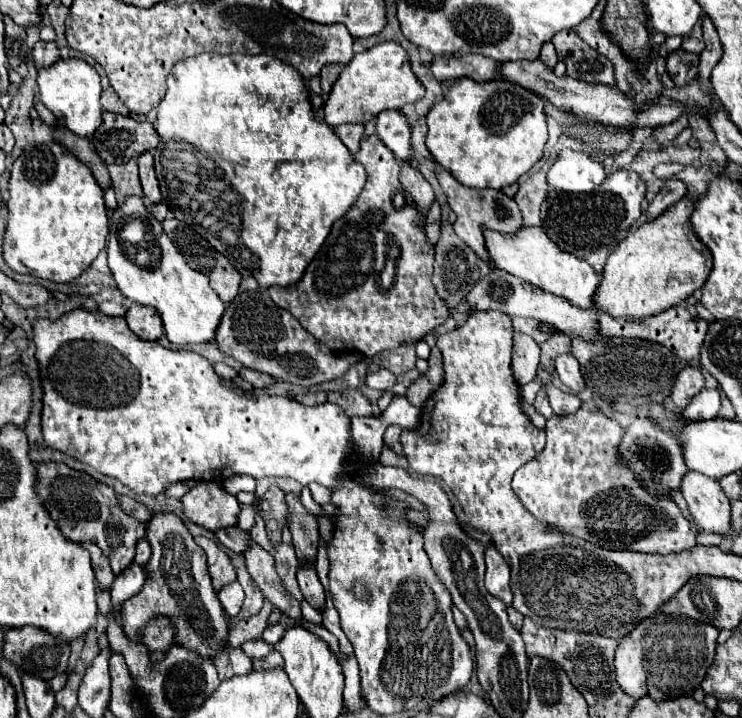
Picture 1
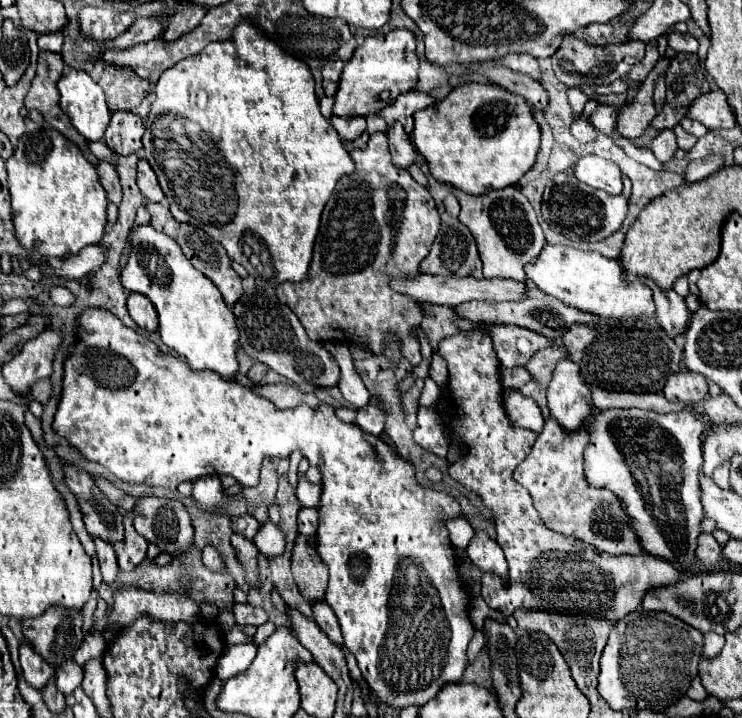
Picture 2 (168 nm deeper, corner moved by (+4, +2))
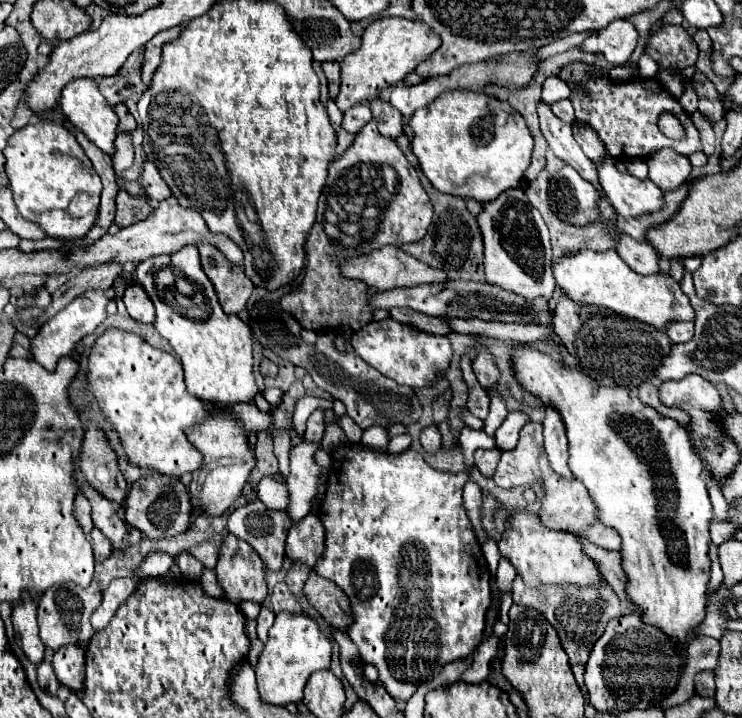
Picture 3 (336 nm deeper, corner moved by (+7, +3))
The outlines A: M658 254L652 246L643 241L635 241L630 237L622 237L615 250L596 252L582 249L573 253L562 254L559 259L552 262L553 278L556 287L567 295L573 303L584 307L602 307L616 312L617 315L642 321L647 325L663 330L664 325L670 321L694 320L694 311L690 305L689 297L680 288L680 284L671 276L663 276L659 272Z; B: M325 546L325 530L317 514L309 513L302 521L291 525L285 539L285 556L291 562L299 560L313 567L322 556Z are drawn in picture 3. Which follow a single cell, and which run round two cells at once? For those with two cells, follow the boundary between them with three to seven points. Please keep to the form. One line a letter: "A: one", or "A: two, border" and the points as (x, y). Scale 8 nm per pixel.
A: two, border (615, 249), (617, 254), (638, 274), (653, 275), (659, 272)
B: one

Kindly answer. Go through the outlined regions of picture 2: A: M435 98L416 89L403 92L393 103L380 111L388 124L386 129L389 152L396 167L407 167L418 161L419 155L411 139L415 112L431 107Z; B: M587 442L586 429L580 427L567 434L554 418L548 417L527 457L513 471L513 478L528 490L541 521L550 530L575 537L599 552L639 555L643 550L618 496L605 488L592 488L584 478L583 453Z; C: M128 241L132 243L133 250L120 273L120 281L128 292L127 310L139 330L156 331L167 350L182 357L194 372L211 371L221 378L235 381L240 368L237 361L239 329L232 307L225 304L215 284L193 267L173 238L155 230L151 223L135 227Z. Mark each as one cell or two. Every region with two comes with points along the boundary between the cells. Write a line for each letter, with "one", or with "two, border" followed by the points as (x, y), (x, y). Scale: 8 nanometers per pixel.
A: two, border (388, 125), (397, 121), (410, 136)
B: one
C: two, border (128, 292), (138, 291), (150, 301), (157, 316), (157, 331)

